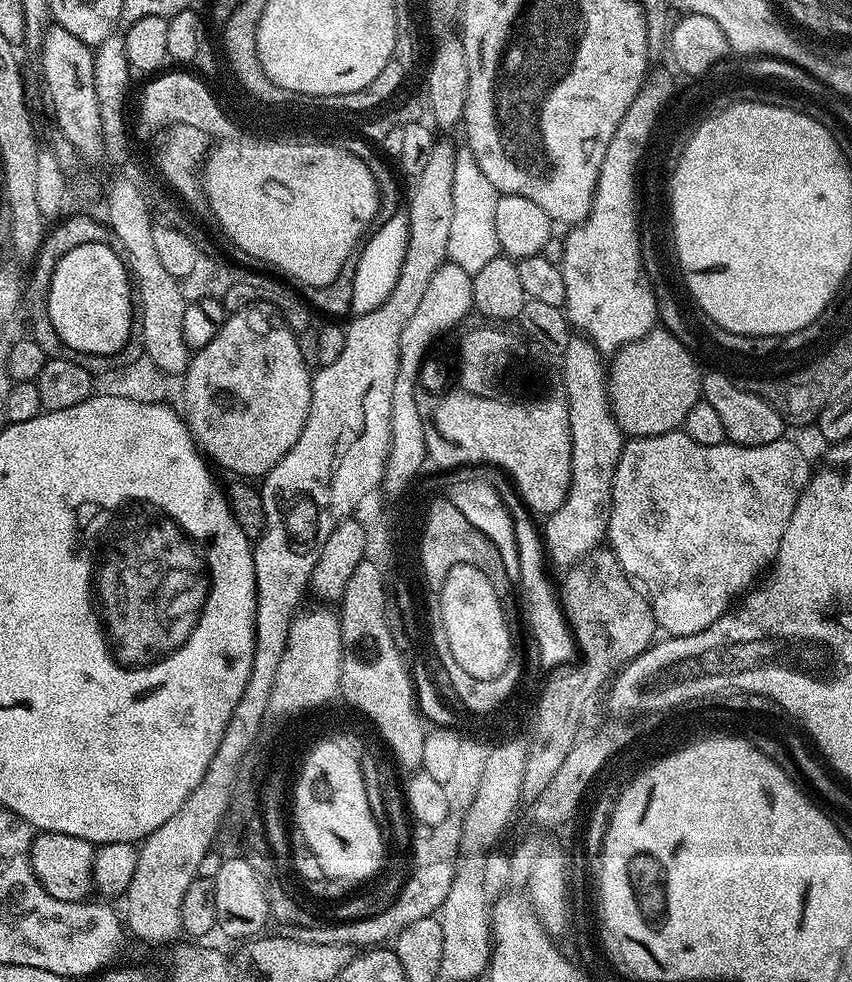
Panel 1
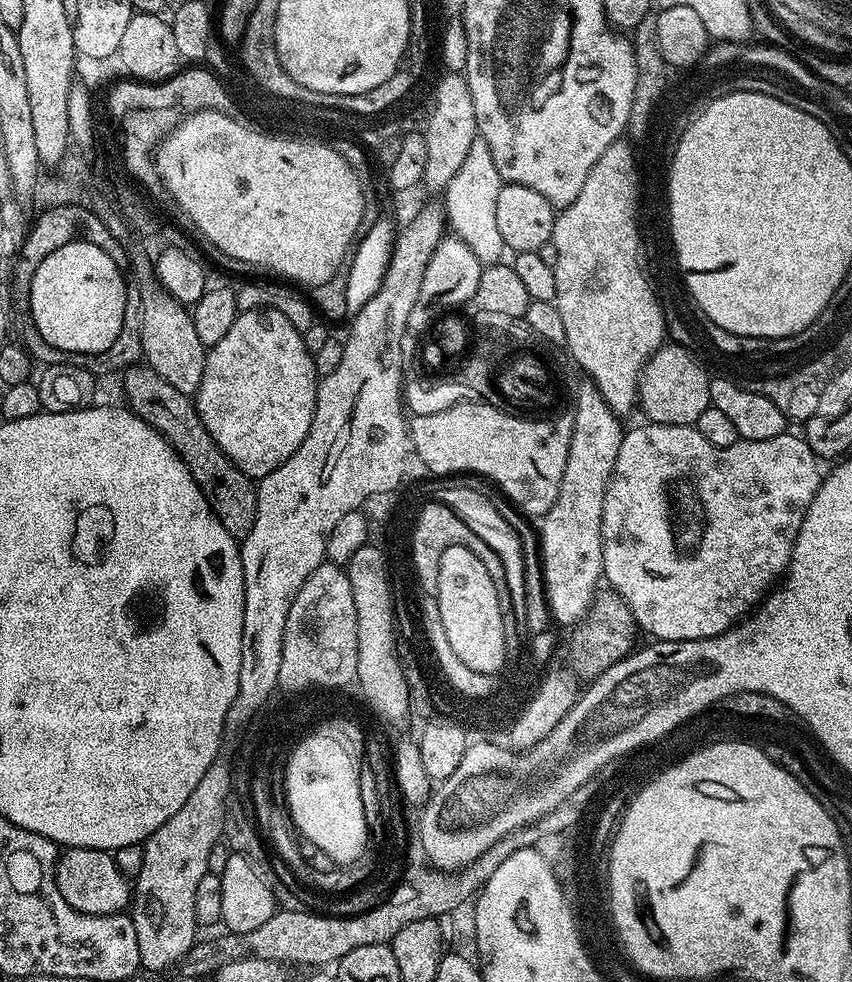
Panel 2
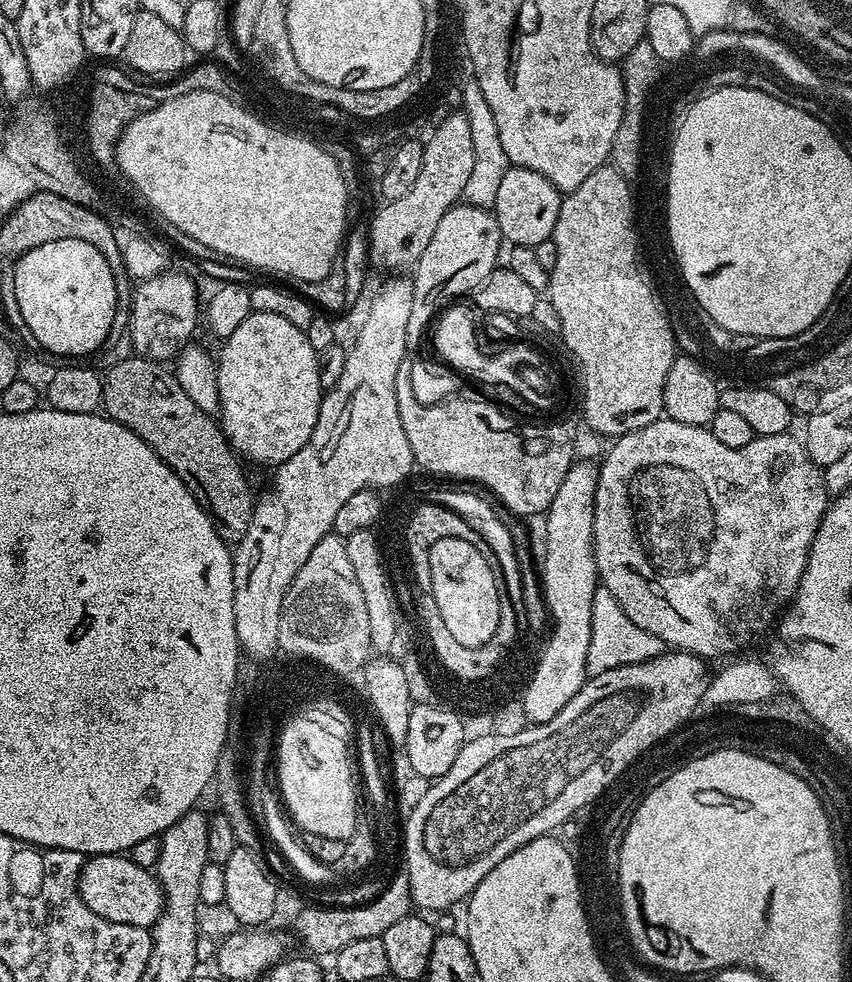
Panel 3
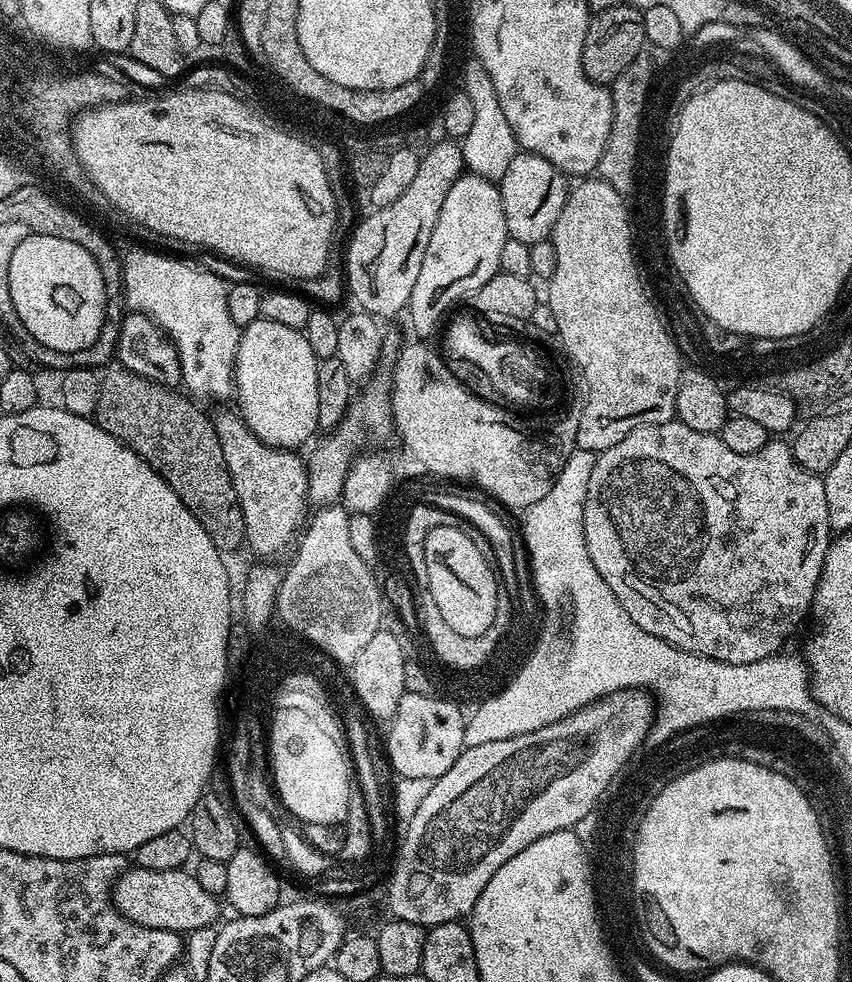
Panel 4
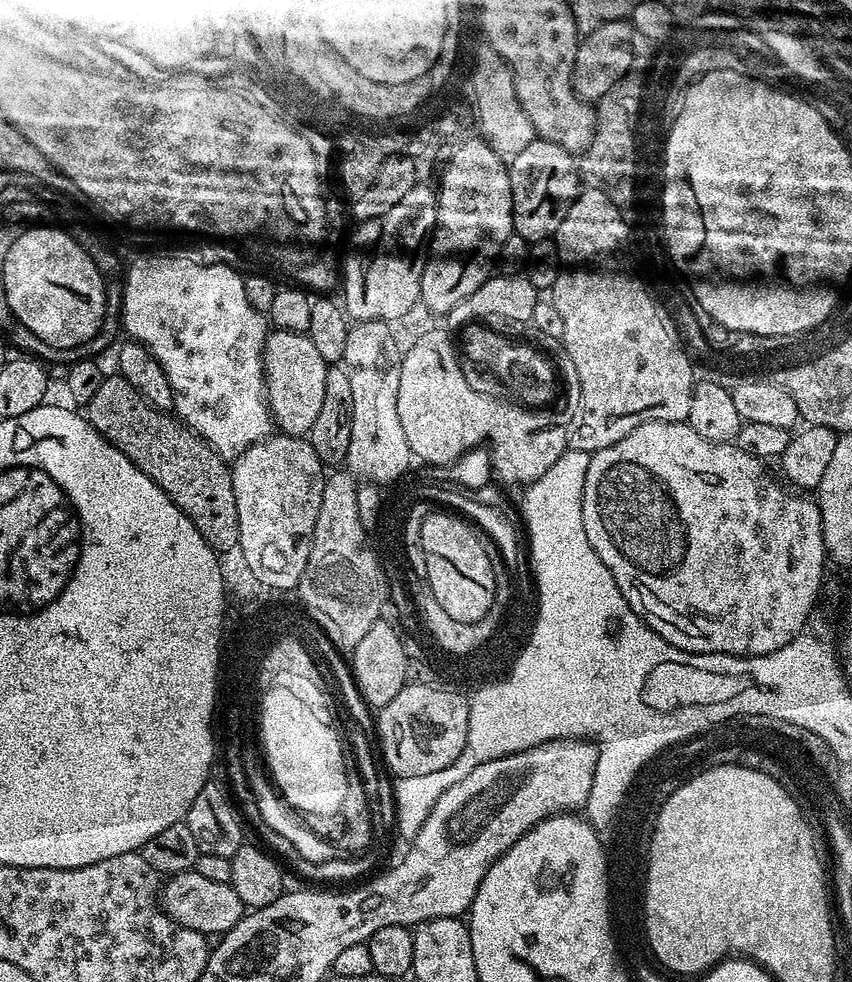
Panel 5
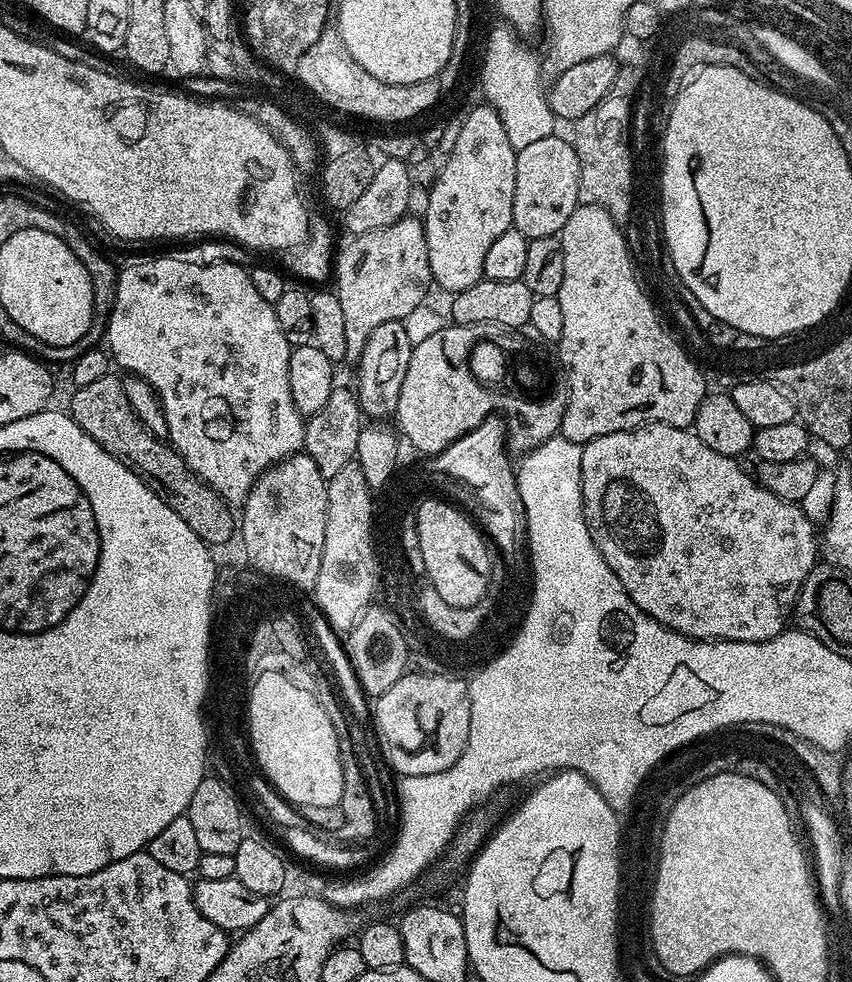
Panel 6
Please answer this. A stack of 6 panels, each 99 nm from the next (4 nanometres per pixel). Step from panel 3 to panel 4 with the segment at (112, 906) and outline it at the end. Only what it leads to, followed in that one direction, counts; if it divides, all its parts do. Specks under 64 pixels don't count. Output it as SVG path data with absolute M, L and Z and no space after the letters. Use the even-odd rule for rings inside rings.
M132 866L121 872L112 886L112 905L134 922L154 930L187 934L196 932L199 928L208 928L212 923L217 923L216 915L220 912L220 904L217 897L206 894L206 890L198 886L191 871L179 868L146 870Z

